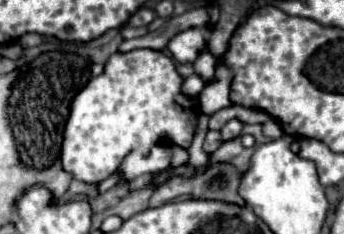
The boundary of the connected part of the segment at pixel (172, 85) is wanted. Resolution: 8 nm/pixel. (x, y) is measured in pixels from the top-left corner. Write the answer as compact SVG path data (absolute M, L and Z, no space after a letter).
M137 49L111 55L105 73L93 77L71 103L61 147L63 169L81 181L97 183L115 173L123 157L133 149L147 155L149 147L159 141L173 141L189 149L195 135L193 103L199 101L185 97L181 83L183 77L161 51Z

